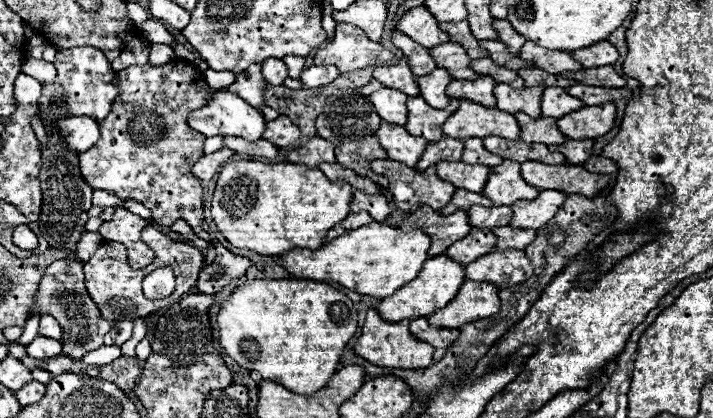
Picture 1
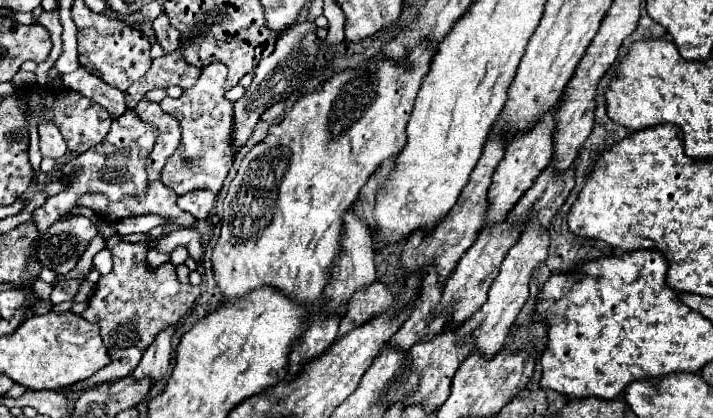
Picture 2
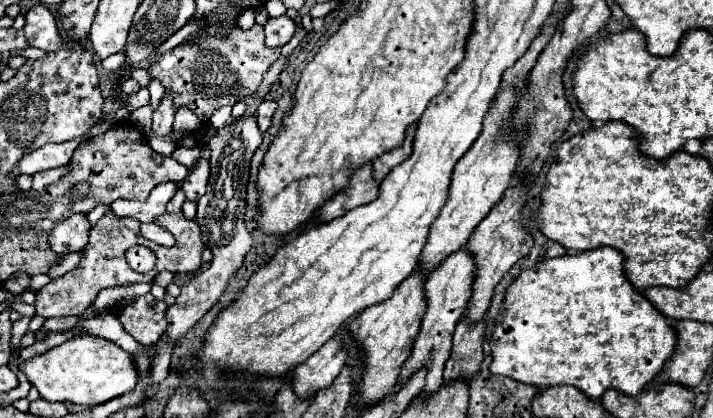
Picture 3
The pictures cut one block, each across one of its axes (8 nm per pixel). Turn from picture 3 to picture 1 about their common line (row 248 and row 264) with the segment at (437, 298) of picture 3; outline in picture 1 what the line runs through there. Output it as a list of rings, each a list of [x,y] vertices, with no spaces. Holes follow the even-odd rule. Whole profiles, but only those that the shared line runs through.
[[[474,228],[468,236],[464,236],[464,240],[458,240],[456,244],[452,244],[446,250],[446,256],[456,260],[458,264],[466,266],[466,264],[478,260],[480,256],[494,252],[494,248],[496,248],[496,236],[492,232],[476,232],[476,228]]]

